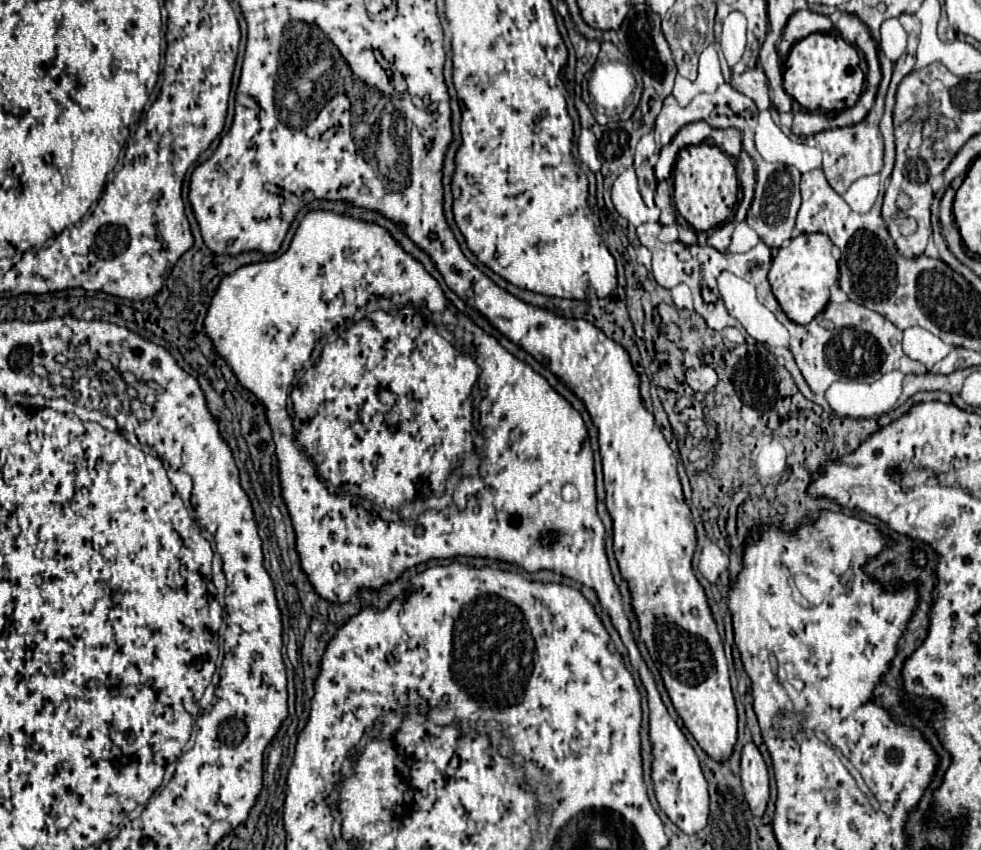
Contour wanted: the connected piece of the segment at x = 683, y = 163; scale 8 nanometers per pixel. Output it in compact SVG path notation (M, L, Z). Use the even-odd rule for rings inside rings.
M691 145L683 147L677 155L675 163L675 191L673 201L679 215L697 231L707 233L719 225L723 225L729 215L733 213L733 207L737 203L739 193L739 179L735 173L735 165L731 163L731 157L723 153L715 145Z

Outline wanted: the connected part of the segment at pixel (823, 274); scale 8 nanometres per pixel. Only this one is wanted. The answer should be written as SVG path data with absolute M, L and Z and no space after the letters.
M803 233L791 239L787 245L783 245L771 263L769 283L773 295L779 301L785 315L799 325L807 325L815 315L819 315L825 309L831 287L839 281L839 267L831 249L833 243L827 235Z

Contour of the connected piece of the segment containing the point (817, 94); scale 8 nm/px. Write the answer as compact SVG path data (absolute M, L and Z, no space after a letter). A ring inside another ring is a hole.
M813 33L793 45L783 73L785 91L807 111L839 113L857 103L863 91L865 75L859 67L859 55L853 45L833 33Z

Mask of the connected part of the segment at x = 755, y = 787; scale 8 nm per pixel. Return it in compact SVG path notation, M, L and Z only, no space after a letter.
M753 743L743 747L741 783L753 815L763 817L769 801L769 777L767 777L767 765Z

